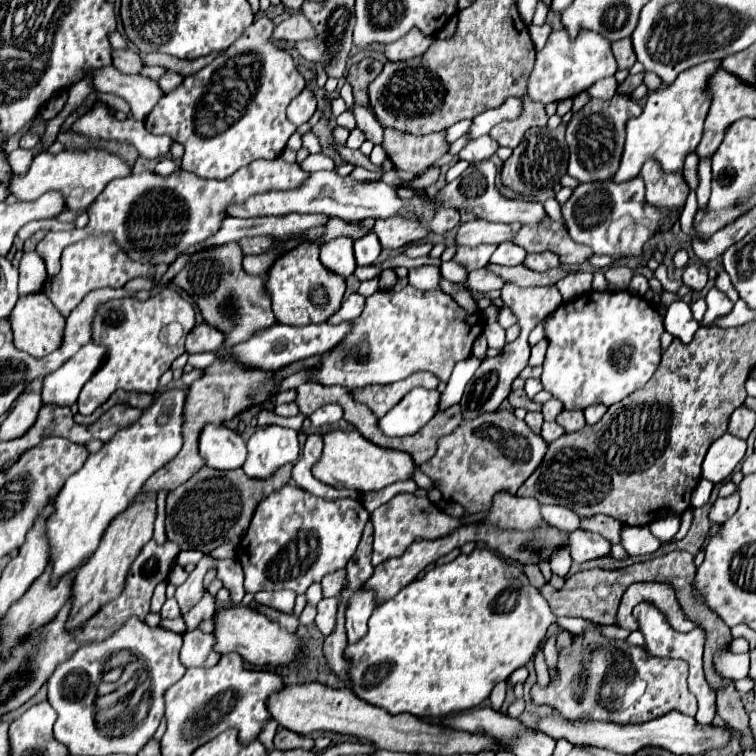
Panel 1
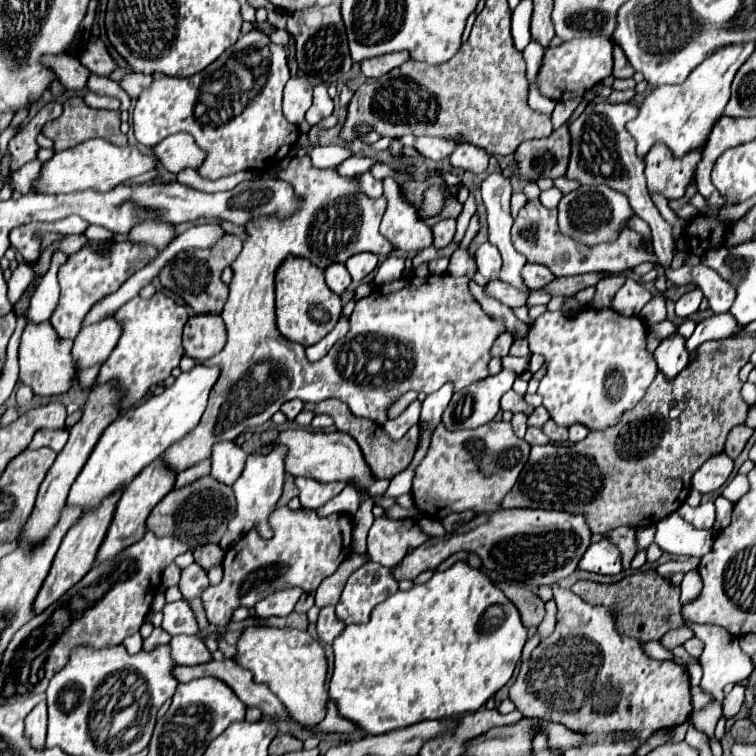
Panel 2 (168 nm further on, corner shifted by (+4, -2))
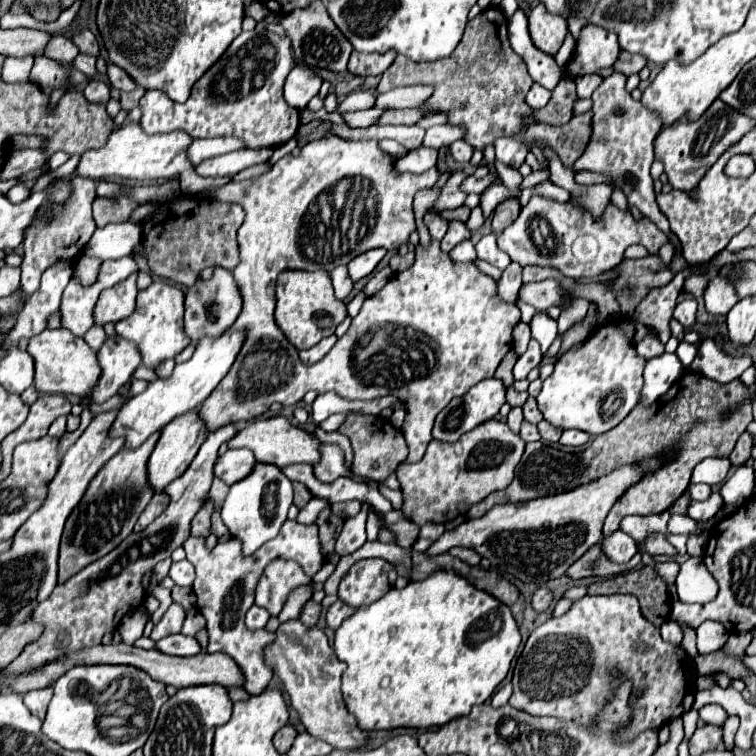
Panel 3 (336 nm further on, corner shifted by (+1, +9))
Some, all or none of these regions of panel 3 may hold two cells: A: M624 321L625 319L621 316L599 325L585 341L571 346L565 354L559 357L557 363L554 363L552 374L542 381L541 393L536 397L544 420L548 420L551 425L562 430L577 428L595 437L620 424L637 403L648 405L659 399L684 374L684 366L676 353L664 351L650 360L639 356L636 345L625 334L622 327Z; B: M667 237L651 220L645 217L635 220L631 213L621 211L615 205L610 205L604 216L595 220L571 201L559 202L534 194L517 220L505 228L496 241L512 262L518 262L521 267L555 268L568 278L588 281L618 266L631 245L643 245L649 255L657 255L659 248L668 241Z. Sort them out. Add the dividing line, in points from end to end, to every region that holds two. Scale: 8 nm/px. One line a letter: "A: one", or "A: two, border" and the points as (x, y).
A: two, border (648, 360), (642, 371), (643, 384), (639, 399), (641, 401)
B: one

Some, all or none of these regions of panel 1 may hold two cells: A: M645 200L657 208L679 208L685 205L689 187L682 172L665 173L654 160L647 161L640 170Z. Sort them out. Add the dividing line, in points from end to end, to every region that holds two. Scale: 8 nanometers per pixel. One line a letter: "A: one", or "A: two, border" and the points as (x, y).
A: one

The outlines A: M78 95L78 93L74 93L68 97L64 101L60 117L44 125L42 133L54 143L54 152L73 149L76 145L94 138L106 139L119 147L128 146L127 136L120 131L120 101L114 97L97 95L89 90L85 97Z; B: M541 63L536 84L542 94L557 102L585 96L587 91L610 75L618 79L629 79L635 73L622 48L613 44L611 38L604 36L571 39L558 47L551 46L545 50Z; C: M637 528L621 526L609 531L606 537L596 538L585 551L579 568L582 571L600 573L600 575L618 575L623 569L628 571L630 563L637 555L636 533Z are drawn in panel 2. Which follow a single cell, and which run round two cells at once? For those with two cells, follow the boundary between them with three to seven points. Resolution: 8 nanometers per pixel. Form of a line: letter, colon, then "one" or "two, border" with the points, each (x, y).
A: two, border (83, 97), (83, 100), (92, 108), (118, 110)
B: two, border (615, 45), (612, 48), (612, 74)
C: two, border (606, 537), (620, 552), (623, 568)

